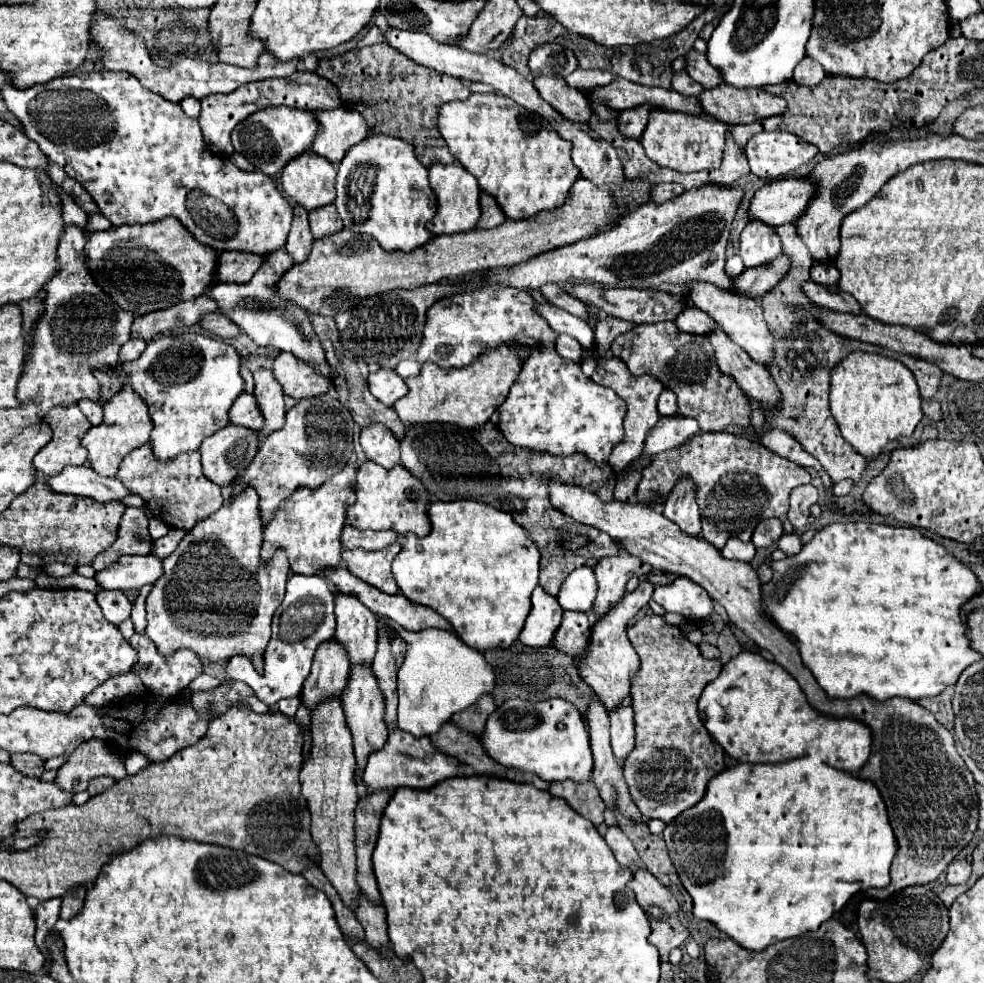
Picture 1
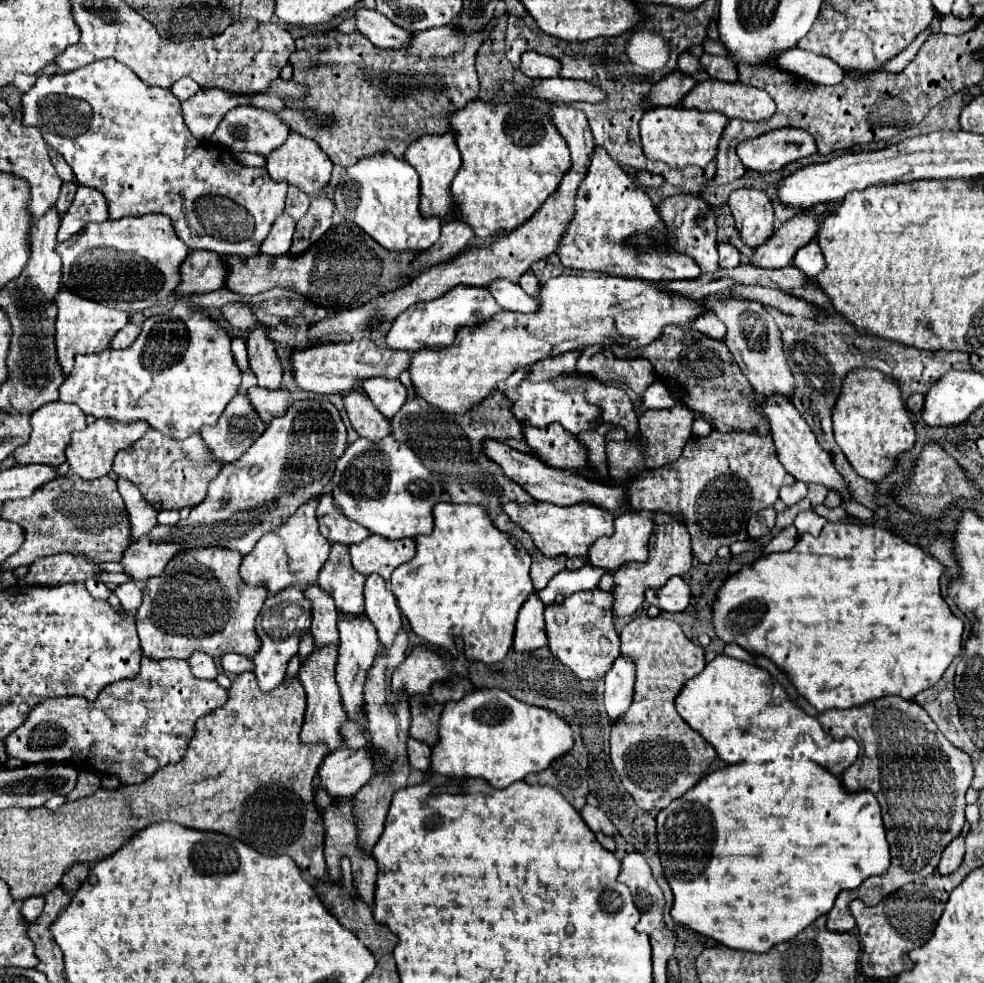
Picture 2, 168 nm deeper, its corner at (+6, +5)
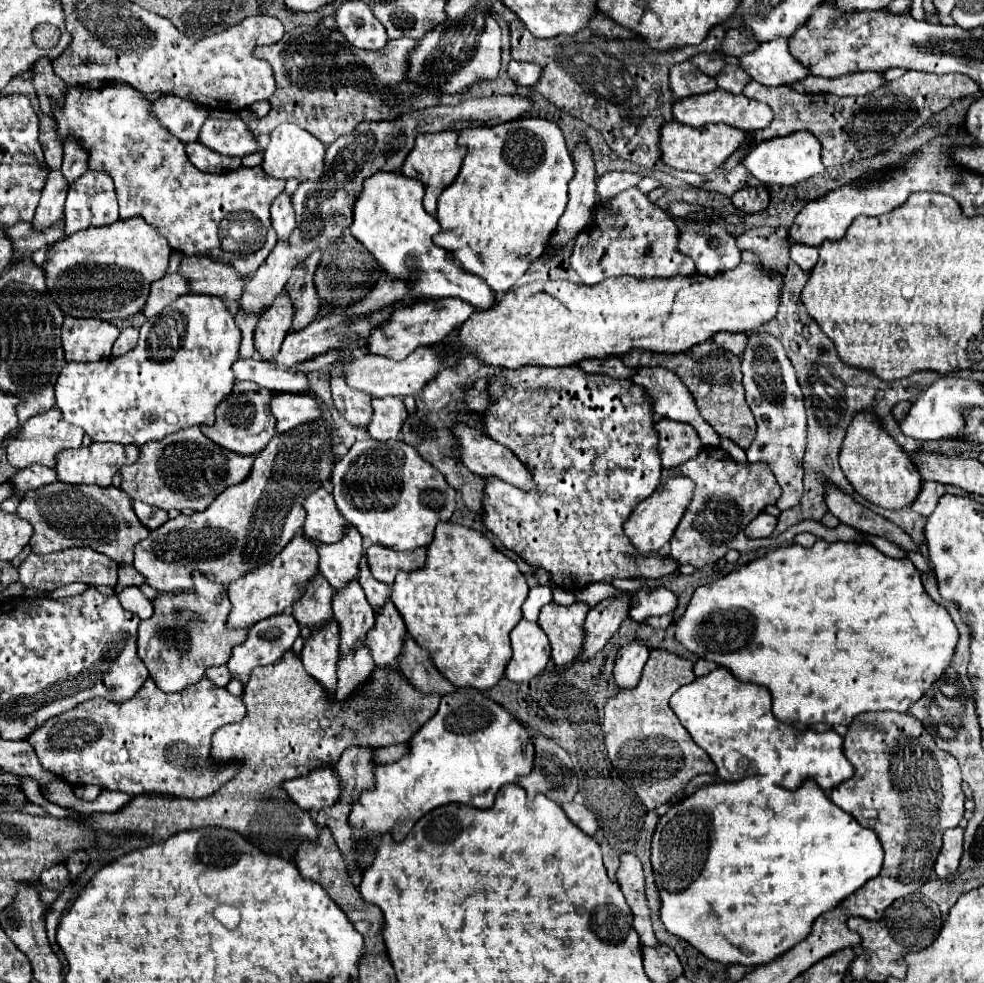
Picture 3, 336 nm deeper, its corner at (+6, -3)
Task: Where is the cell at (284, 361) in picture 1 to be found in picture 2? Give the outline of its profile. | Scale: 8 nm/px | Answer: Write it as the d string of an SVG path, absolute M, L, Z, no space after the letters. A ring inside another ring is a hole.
M356 335L356 339L348 343L330 343L324 347L294 351L292 371L300 389L318 395L330 395L330 393L350 391L354 385L360 385L362 381L372 377L398 379L402 371L410 369L410 359L412 359L410 351L394 351L388 347L378 347L366 335Z

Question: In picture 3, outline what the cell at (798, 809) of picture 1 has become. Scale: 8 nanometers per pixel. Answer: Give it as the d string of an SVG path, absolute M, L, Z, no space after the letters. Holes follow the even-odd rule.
M744 777L740 781L722 781L722 783L706 785L698 789L694 795L684 797L678 803L674 803L666 811L666 815L660 817L656 831L654 831L654 839L652 839L652 869L656 877L656 887L662 899L662 909L660 909L662 923L672 935L686 939L692 947L702 951L708 959L718 961L722 965L728 965L728 963L740 963L746 967L764 965L784 955L796 943L800 943L800 939L804 939L810 933L814 921L822 913L832 911L840 901L844 901L848 895L864 887L864 883L874 879L882 869L882 859L884 859L884 849L876 833L872 829L862 827L850 813L836 807L828 799L828 795L820 791L816 783L812 783L812 779L802 781L798 789L786 789L774 783L760 783L760 777Z

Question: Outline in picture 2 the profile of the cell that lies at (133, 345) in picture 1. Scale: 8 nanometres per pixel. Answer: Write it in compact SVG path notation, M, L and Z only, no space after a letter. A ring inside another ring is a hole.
M128 323L124 329L120 329L120 333L112 339L112 349L124 349L124 347L130 347L136 339L136 335L140 333L140 325L134 325L134 323Z

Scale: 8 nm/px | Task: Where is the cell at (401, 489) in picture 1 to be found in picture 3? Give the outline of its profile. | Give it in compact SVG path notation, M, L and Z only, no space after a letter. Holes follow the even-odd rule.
M366 439L354 443L350 451L336 463L332 471L332 497L344 519L370 543L384 545L394 551L408 551L416 547L428 547L434 539L434 527L438 521L448 521L456 509L456 491L446 483L444 475L428 461L416 455L414 447L402 441L380 443Z

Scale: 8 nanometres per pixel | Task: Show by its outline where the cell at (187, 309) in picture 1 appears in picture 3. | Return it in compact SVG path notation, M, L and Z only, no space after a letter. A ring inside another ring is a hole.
M314 251L312 255L308 255L308 259L300 261L294 269L292 269L292 277L286 283L286 291L292 299L292 307L294 307L294 319L292 319L292 327L290 331L300 331L304 327L308 327L308 323L316 321L320 317L320 299L314 291L314 271L320 263L320 251Z

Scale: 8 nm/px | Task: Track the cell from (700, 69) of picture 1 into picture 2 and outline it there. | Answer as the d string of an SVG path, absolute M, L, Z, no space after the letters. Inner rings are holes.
M704 55L700 59L704 71L708 71L708 75L712 79L718 81L726 81L726 83L734 83L738 81L738 73L736 73L736 63L732 63L732 59L726 57L716 57L716 55Z

